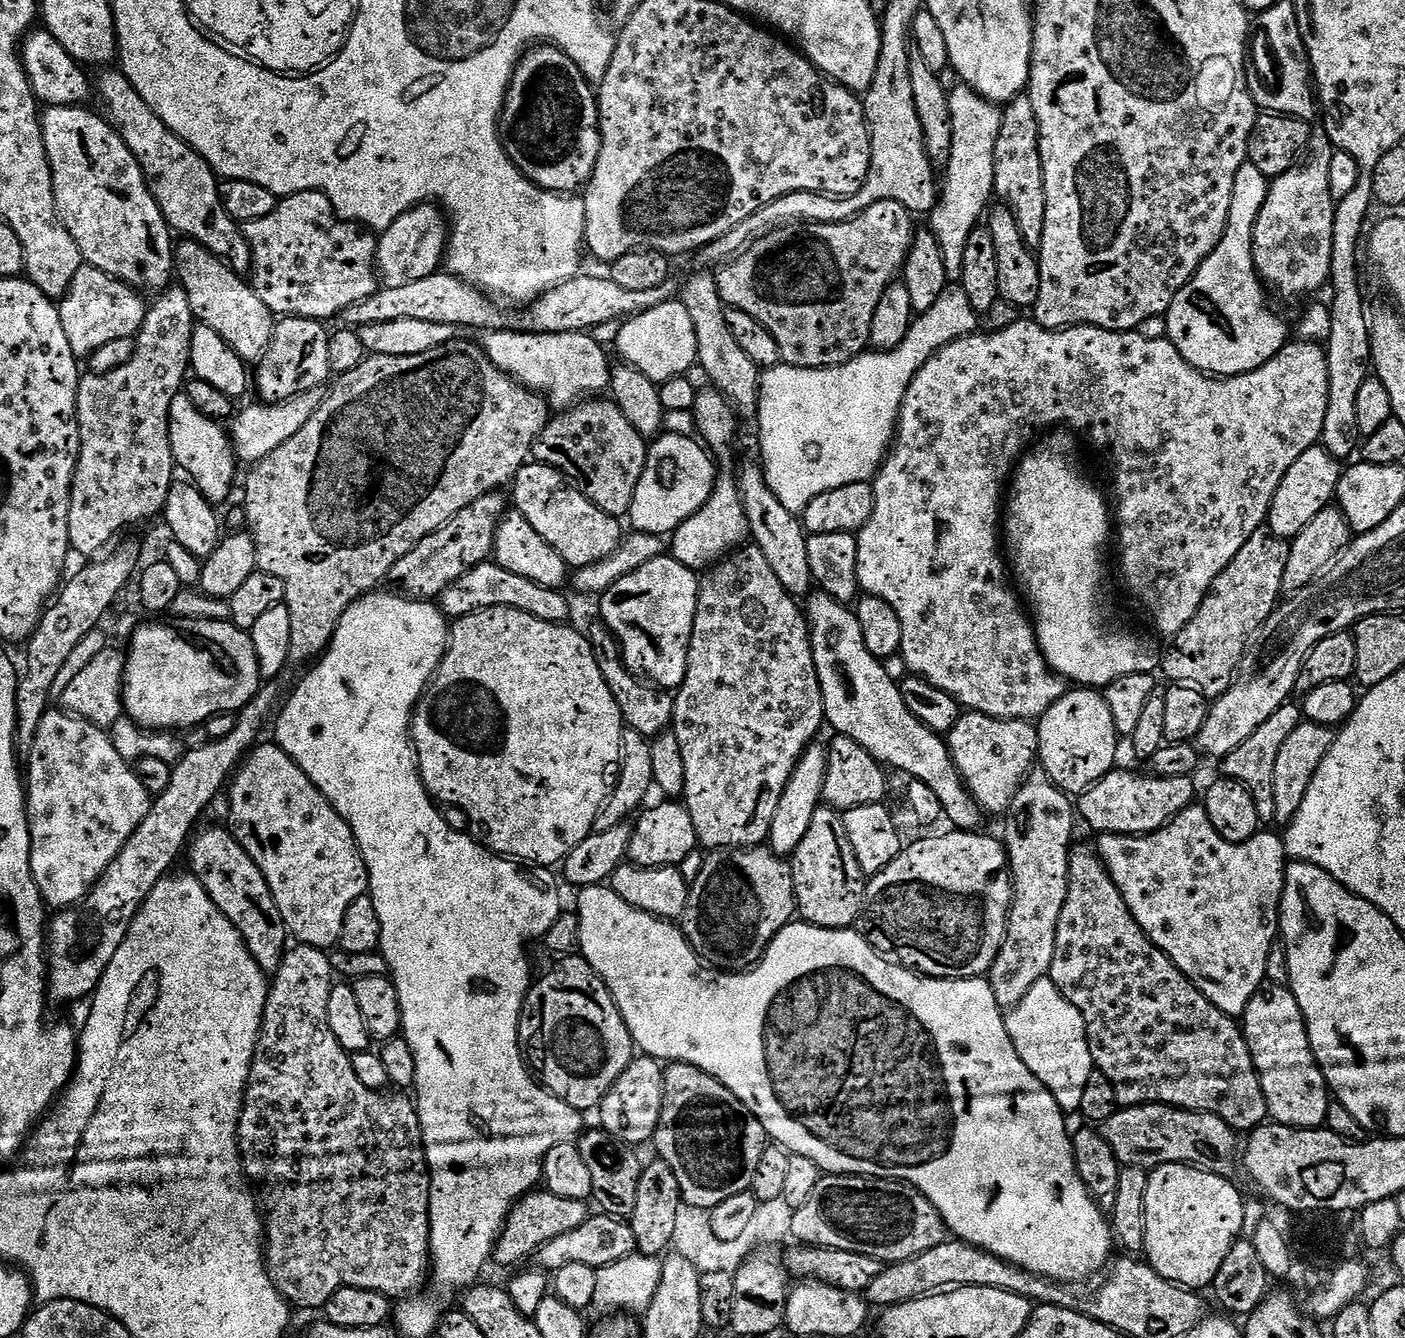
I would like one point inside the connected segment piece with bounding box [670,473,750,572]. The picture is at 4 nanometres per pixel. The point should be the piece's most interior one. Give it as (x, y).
(721, 526)

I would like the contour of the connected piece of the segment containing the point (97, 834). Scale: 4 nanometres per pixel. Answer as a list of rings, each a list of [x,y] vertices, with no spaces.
[[[50,710],[38,726],[32,752],[26,757],[26,807],[30,830],[30,870],[45,905],[52,910],[74,908],[88,897],[92,885],[118,858],[122,846],[142,826],[154,799],[142,786],[135,767],[114,750],[111,735],[67,710]]]

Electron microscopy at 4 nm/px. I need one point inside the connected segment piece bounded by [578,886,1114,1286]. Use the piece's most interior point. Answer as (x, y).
(867, 1068)

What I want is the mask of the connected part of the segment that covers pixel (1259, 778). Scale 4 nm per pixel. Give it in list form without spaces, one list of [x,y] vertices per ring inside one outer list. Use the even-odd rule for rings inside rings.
[[[1295,702],[1283,704],[1278,710],[1274,710],[1274,714],[1270,714],[1270,718],[1266,718],[1266,722],[1262,722],[1262,726],[1258,726],[1258,730],[1254,730],[1254,734],[1250,734],[1250,738],[1246,738],[1246,742],[1242,742],[1242,746],[1238,746],[1229,756],[1219,761],[1220,768],[1224,771],[1221,773],[1227,779],[1237,780],[1242,786],[1246,786],[1246,790],[1250,790],[1258,806],[1261,821],[1272,822],[1276,819],[1274,814],[1274,765],[1278,759],[1278,753],[1282,751],[1282,746],[1286,743],[1286,737],[1292,731],[1298,730],[1300,723],[1302,723],[1301,705]]]

